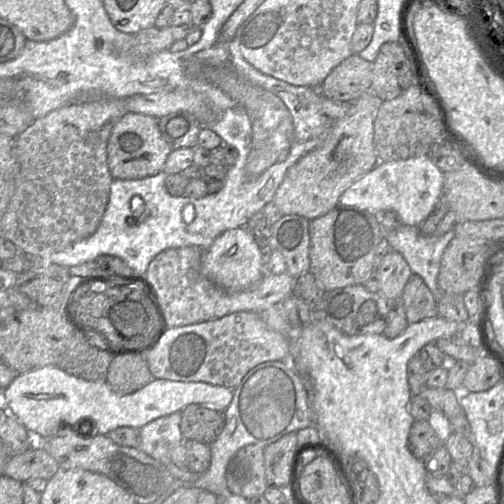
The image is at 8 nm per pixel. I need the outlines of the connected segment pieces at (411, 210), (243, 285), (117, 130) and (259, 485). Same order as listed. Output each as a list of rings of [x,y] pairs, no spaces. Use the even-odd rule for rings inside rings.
[[[430,156],[412,157],[396,161],[379,161],[378,164],[357,179],[339,198],[339,205],[358,207],[370,213],[395,211],[404,225],[419,227],[429,216],[443,194],[444,173],[436,166]]]
[[[246,227],[227,230],[203,251],[201,272],[219,287],[228,291],[243,291],[254,287],[265,274],[260,247]]]
[[[127,113],[113,127],[107,147],[107,161],[114,179],[130,180],[154,176],[163,170],[172,148],[163,138],[157,119],[152,116]]]
[[[256,444],[247,445],[236,452],[229,461],[225,478],[232,494],[251,499],[263,495],[268,487],[264,448]]]

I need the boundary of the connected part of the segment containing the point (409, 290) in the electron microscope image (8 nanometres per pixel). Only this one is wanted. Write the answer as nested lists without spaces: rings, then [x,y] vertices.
[[[411,274],[401,297],[409,324],[438,316],[436,295],[419,275]]]

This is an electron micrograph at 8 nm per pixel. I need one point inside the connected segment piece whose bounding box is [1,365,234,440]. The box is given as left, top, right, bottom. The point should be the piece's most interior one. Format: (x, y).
(44, 401)

